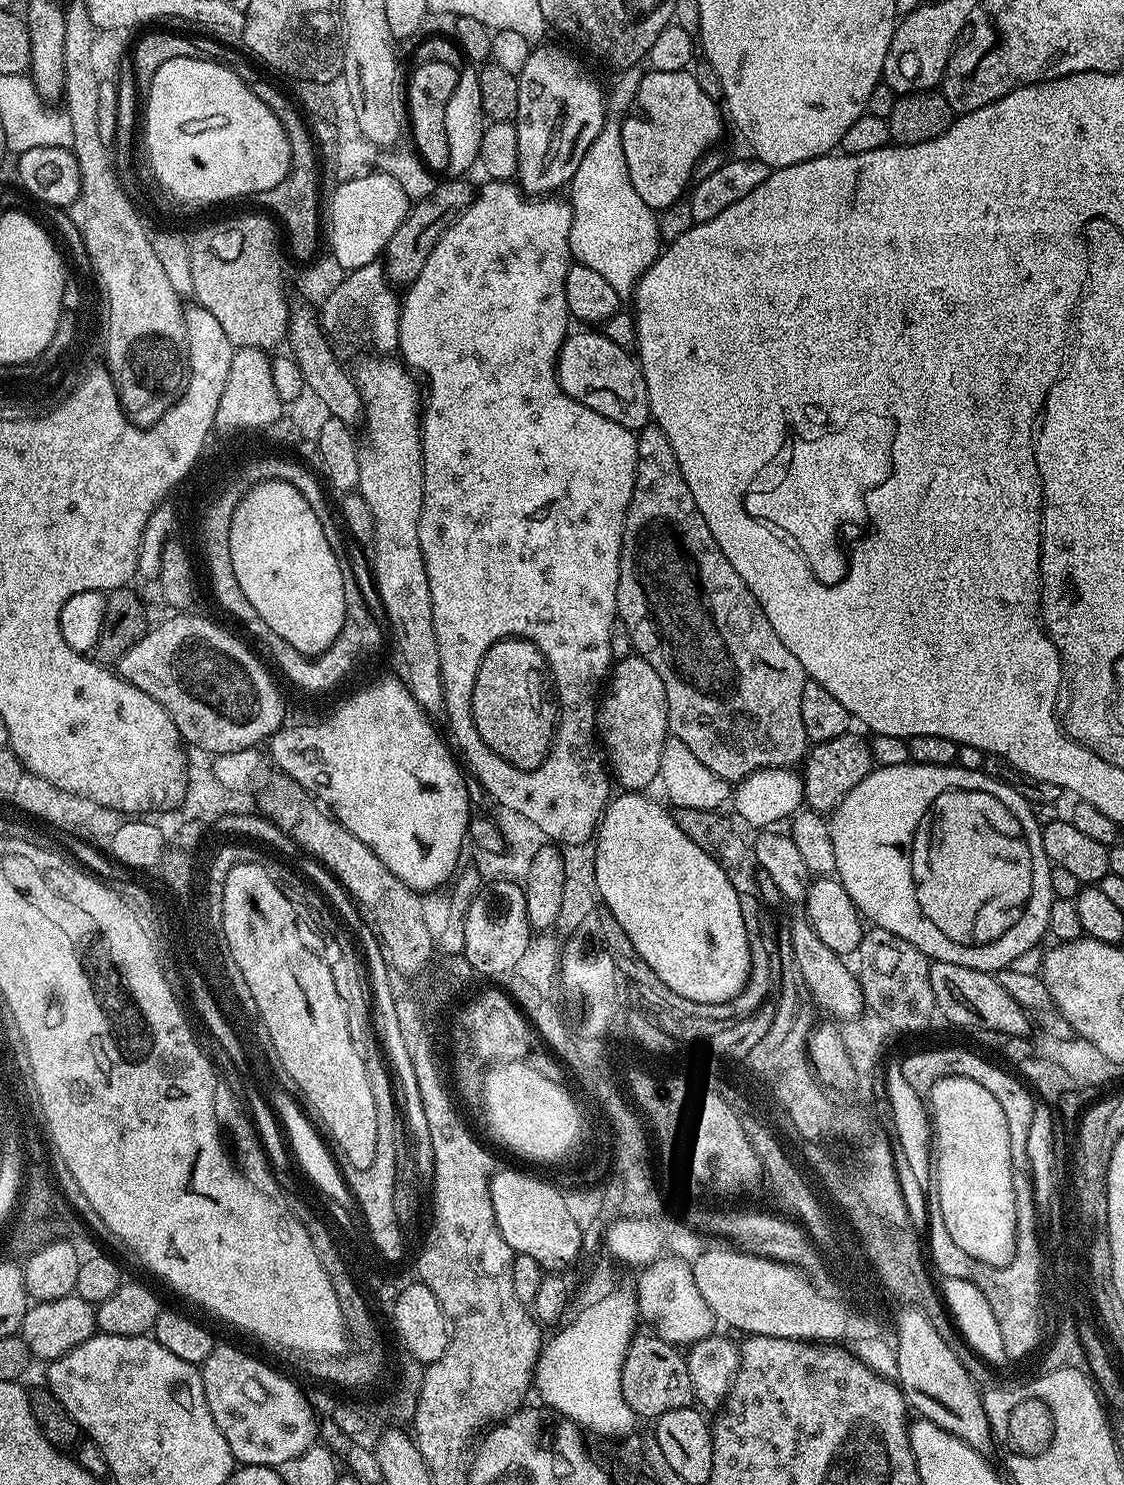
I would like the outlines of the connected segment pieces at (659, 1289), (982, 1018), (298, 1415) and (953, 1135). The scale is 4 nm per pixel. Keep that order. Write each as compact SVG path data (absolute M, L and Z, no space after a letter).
M676 1256L669 1260L661 1259L645 1267L639 1276L640 1280L635 1281L638 1316L643 1323L645 1320L652 1324L651 1331L655 1335L661 1336L666 1343L677 1346L691 1346L713 1335L715 1328L712 1327L717 1327L718 1321L710 1306L706 1306L706 1298L702 1298L699 1293L692 1265L687 1259L679 1260Z
M941 960L931 961L928 969L930 990L934 990L939 1015L941 1017L944 1015L950 1023L973 1030L985 1028L1002 1034L1029 1035L1029 1013L998 984L993 973L979 972L966 966L954 966Z
M228 1344L221 1348L220 1345L213 1347L200 1368L200 1377L206 1394L206 1406L210 1406L210 1414L214 1414L214 1422L218 1430L222 1430L222 1438L226 1438L226 1446L230 1446L230 1454L237 1465L253 1464L267 1468L291 1465L317 1443L318 1420L316 1424L312 1404L304 1397L303 1390L282 1373L275 1372L270 1365L247 1356L242 1349L231 1348Z
M944 1076L934 1082L930 1099L930 1119L934 1125L934 1178L938 1182L942 1222L969 1261L977 1265L989 1264L992 1268L1006 1266L1016 1257L1016 1195L1012 1185L1006 1114L1002 1114L998 1098L994 1098L986 1086L970 1082L970 1078Z

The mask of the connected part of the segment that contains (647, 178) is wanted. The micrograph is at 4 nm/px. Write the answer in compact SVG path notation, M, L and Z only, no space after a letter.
M648 70L641 75L636 100L623 117L620 129L630 182L634 182L634 190L638 190L638 198L646 206L663 210L685 195L696 163L717 143L724 128L723 119L721 105L702 91L691 71Z

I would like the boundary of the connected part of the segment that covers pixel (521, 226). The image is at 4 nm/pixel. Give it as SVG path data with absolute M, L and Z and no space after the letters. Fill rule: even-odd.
M489 179L484 182L473 195L468 209L450 225L446 234L442 234L442 238L438 238L434 250L430 250L430 258L426 258L426 266L422 266L422 274L418 274L418 278L414 278L414 282L407 285L405 292L408 293L403 293L400 305L398 352L403 363L413 373L424 372L425 378L428 379L420 425L420 448L424 452L424 497L422 514L418 518L418 542L422 546L426 578L430 582L430 602L434 610L434 638L438 638L444 712L446 717L448 716L448 728L452 731L451 743L458 752L460 747L459 755L462 760L464 755L465 760L463 763L466 766L468 763L476 775L477 782L497 800L496 804L499 807L518 810L530 818L548 836L549 841L567 846L586 844L595 837L604 808L614 792L614 784L606 767L606 756L596 731L596 718L598 697L614 664L610 650L610 630L618 619L616 595L620 581L620 535L624 532L630 498L634 494L638 454L637 433L633 429L618 426L618 422L610 422L610 418L602 418L602 414L570 398L562 390L556 377L556 359L564 340L570 335L566 274L573 263L568 241L572 225L572 205L567 199L556 199L560 198L533 198L527 195L523 188L507 180ZM508 637L524 637L536 644L544 655L547 671L554 681L554 695L558 705L555 736L552 738L548 756L536 769L518 769L510 762L504 761L479 737L471 718L471 694L479 663L495 643Z

